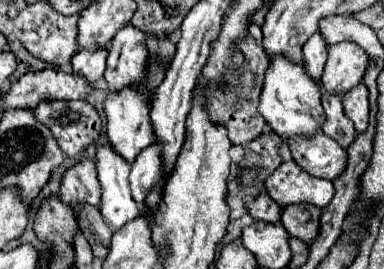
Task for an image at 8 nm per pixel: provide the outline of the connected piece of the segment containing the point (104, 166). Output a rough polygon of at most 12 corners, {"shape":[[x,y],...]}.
{"shape":[[111,143],[95,153],[101,215],[111,229],[139,213],[127,163]]}

